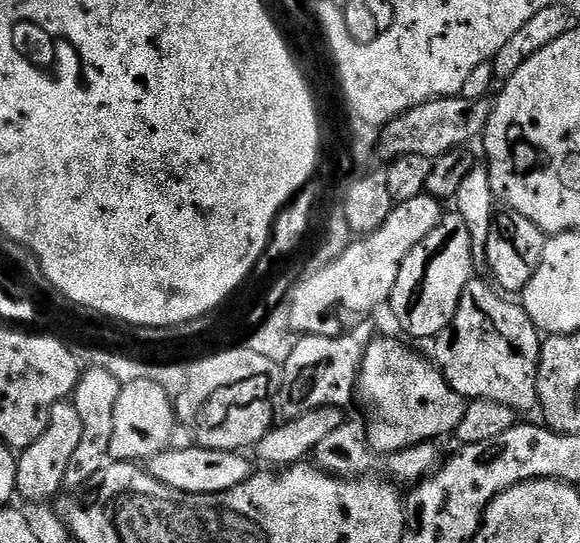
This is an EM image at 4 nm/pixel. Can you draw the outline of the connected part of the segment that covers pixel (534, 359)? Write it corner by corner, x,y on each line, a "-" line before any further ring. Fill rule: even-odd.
476,276
464,289
450,329
437,334
434,339
435,365
440,367
440,373
444,375
452,391
465,400
494,400
494,404
506,404
506,408
517,412
535,411
540,405
538,372
542,332
532,323
519,301
505,296
491,281
488,282
483,282
480,276

